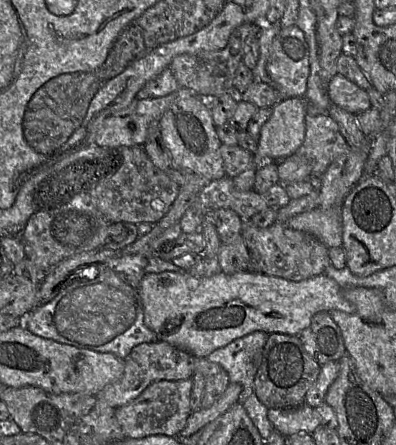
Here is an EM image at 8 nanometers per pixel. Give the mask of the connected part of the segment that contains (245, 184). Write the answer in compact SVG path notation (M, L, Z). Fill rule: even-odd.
M303 98L282 99L272 108L272 114L262 126L257 152L253 155L254 165L240 175L232 178L234 185L241 191L253 189L258 168L267 163L280 162L294 154L302 145L305 138L305 118L307 102Z

